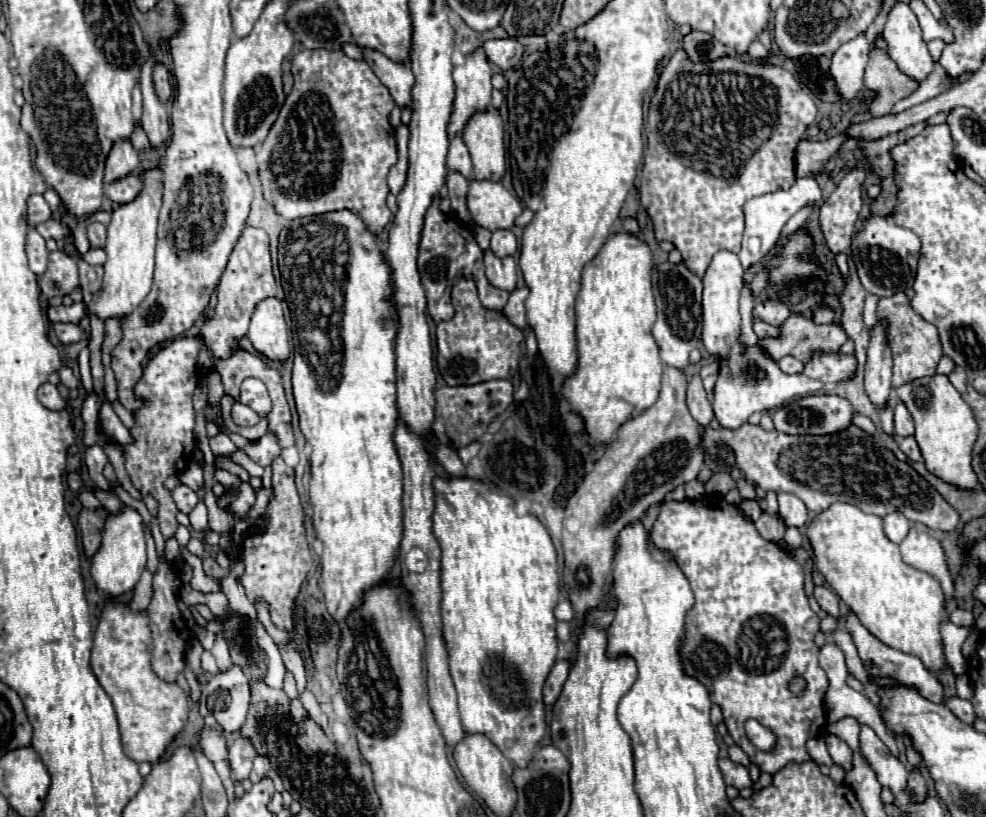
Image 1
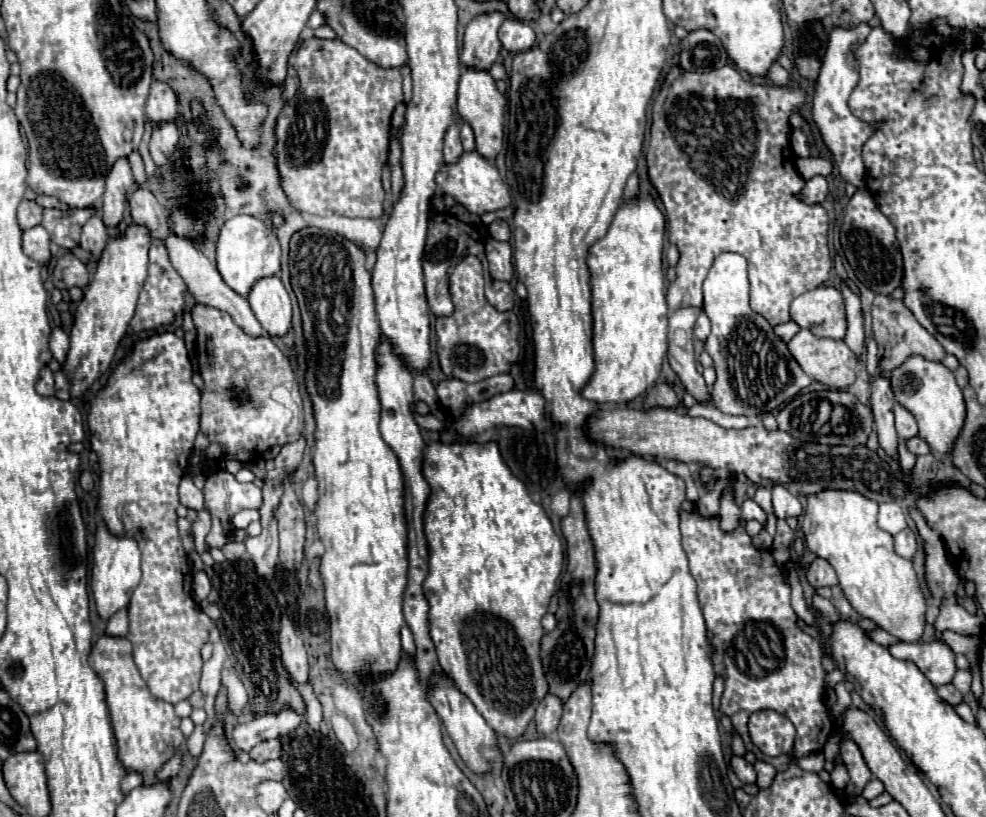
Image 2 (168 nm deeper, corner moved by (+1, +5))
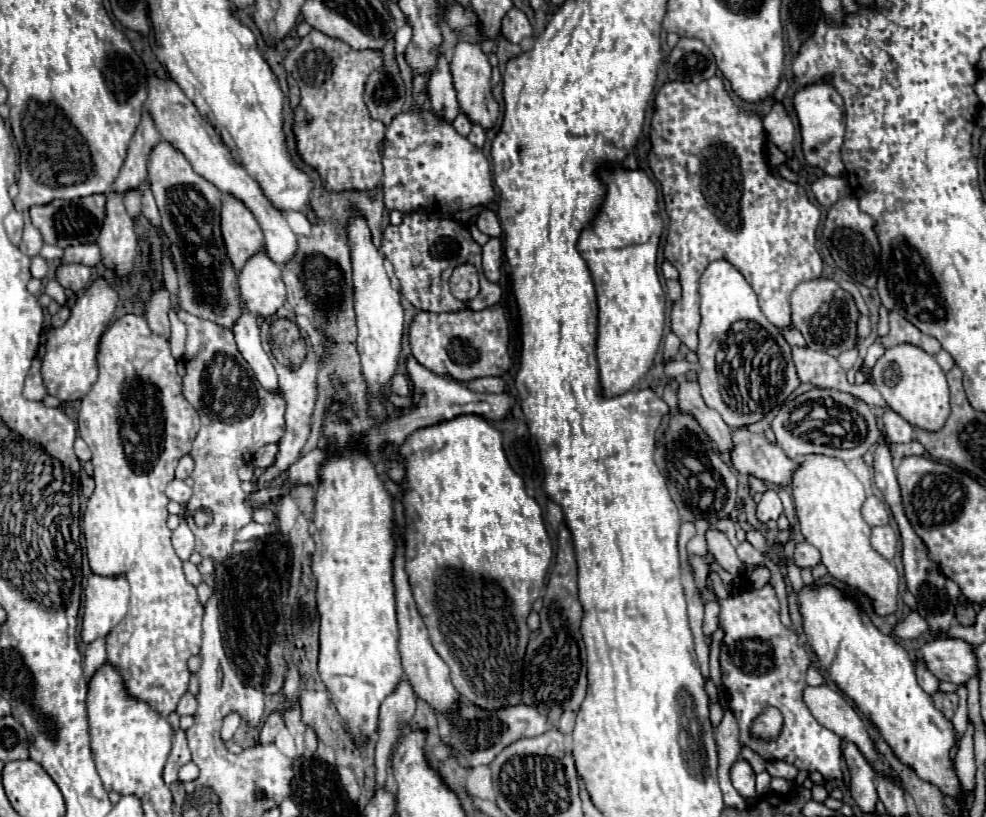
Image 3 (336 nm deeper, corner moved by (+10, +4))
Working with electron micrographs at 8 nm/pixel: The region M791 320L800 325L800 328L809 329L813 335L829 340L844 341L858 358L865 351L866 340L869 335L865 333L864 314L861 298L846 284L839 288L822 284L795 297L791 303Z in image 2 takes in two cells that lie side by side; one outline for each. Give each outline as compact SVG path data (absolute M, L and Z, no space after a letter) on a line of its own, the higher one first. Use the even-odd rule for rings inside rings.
M846 284L840 286L847 317L847 331L844 343L855 353L858 358L865 351L866 340L869 335L865 333L864 314L861 306L861 298L856 295Z
M822 284L795 297L791 320L813 335L842 341L847 331L847 317L841 288Z

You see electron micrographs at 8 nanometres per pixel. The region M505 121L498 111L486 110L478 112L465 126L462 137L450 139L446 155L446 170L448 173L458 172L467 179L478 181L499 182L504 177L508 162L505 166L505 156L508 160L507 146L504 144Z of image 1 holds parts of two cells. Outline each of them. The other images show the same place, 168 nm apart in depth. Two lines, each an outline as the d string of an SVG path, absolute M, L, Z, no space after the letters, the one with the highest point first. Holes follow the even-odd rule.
M486 110L478 112L463 130L463 143L466 144L472 162L472 180L499 182L504 177L508 162L505 166L505 156L508 160L507 146L504 144L505 121L498 111Z
M456 136L450 139L446 155L446 170L448 173L458 172L465 178L470 179L472 175L472 162L466 144L462 137Z

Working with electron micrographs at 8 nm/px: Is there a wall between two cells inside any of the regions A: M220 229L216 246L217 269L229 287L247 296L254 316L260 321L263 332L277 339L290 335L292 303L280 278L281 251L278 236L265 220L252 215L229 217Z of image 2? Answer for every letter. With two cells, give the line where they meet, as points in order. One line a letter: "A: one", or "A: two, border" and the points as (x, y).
A: two, border (278, 274), (262, 276), (249, 289), (247, 296)

